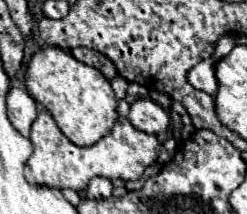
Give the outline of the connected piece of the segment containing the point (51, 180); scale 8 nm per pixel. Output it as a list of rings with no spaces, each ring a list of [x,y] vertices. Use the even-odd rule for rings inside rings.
[[[40,110],[38,118],[32,122],[30,140],[34,144],[34,154],[26,162],[26,180],[30,184],[46,184],[60,190],[72,188],[76,192],[86,190],[90,178],[94,176],[104,176],[110,180],[138,180],[142,172],[156,162],[162,150],[162,144],[154,134],[136,130],[128,120],[116,122],[112,132],[94,146],[76,146],[62,134],[48,110]]]

